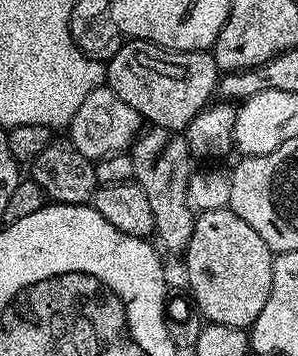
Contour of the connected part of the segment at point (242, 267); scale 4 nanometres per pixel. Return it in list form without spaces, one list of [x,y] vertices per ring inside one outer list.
[[[229,206],[211,211],[203,211],[195,218],[192,237],[188,241],[184,258],[186,258],[186,283],[190,286],[189,298],[193,306],[203,315],[206,323],[216,325],[232,325],[233,327],[249,328],[251,323],[260,317],[264,305],[268,301],[268,293],[272,293],[272,269],[274,268],[275,252],[248,225],[248,221],[240,221]]]

